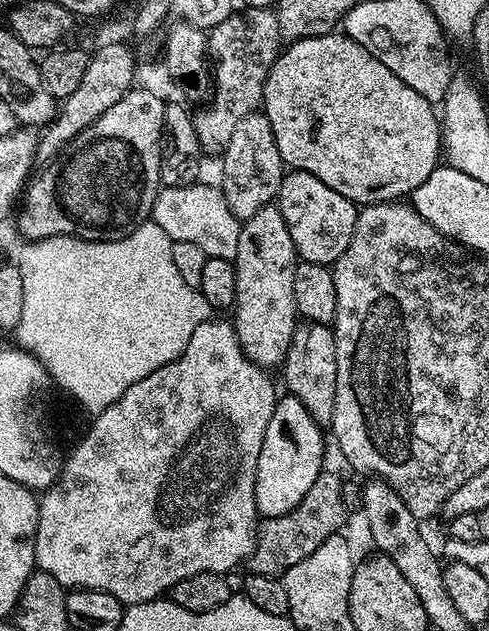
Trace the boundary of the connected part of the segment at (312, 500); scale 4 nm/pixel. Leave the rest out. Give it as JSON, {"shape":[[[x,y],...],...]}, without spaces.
{"shape":[[[322,472],[311,484],[311,492],[291,512],[283,516],[265,518],[257,527],[257,544],[253,553],[247,559],[247,566],[254,574],[281,578],[287,568],[295,568],[299,560],[307,560],[323,540],[338,533],[341,525],[347,520],[347,513],[343,506],[343,478],[342,475]]]}

